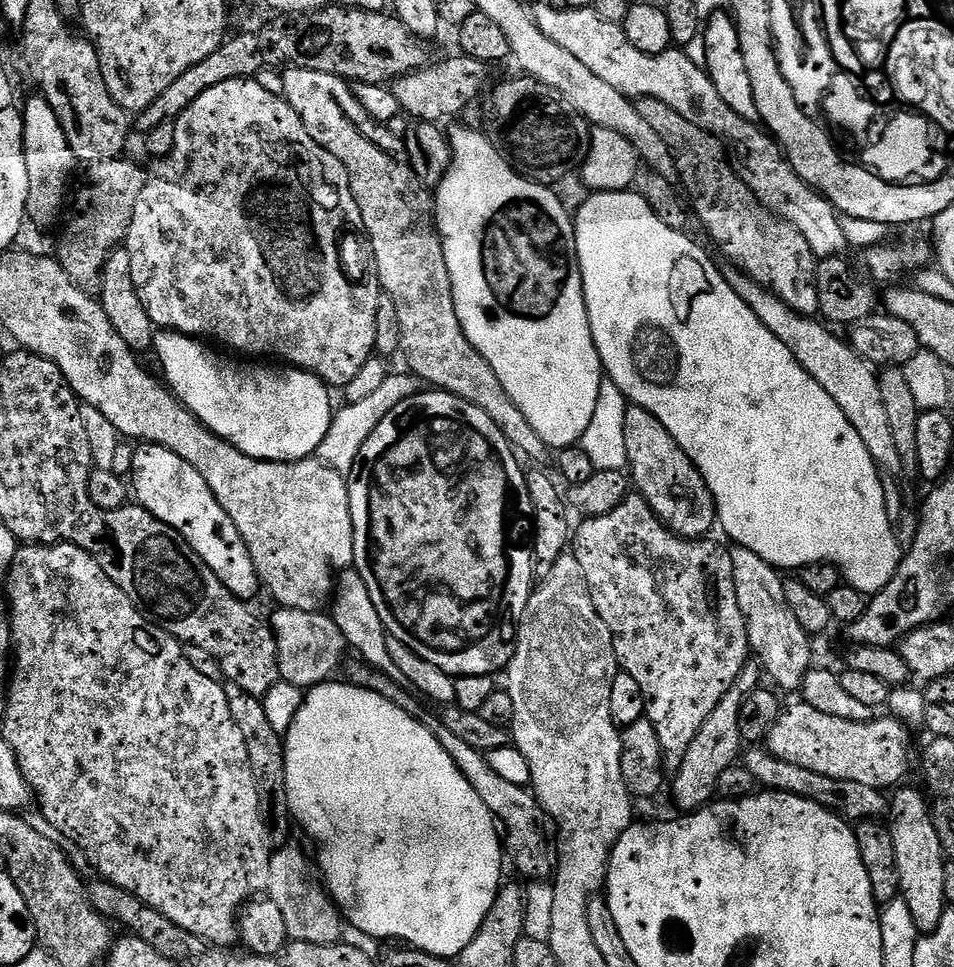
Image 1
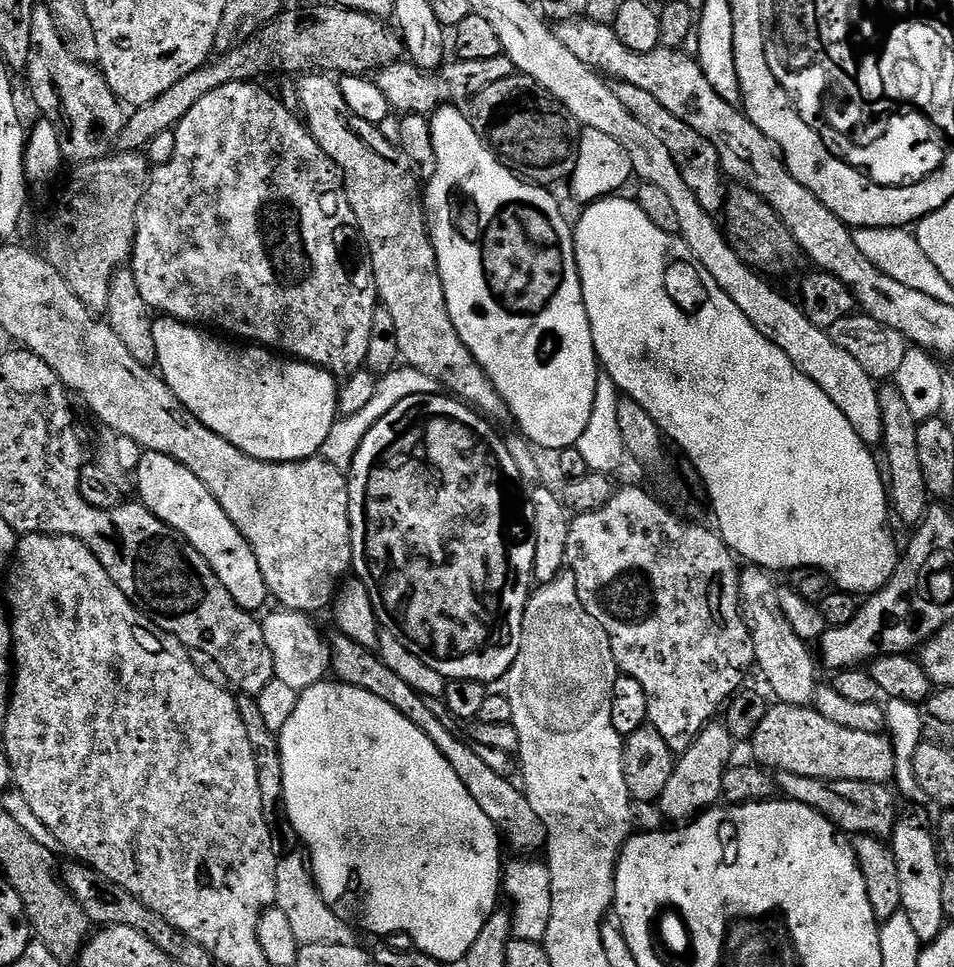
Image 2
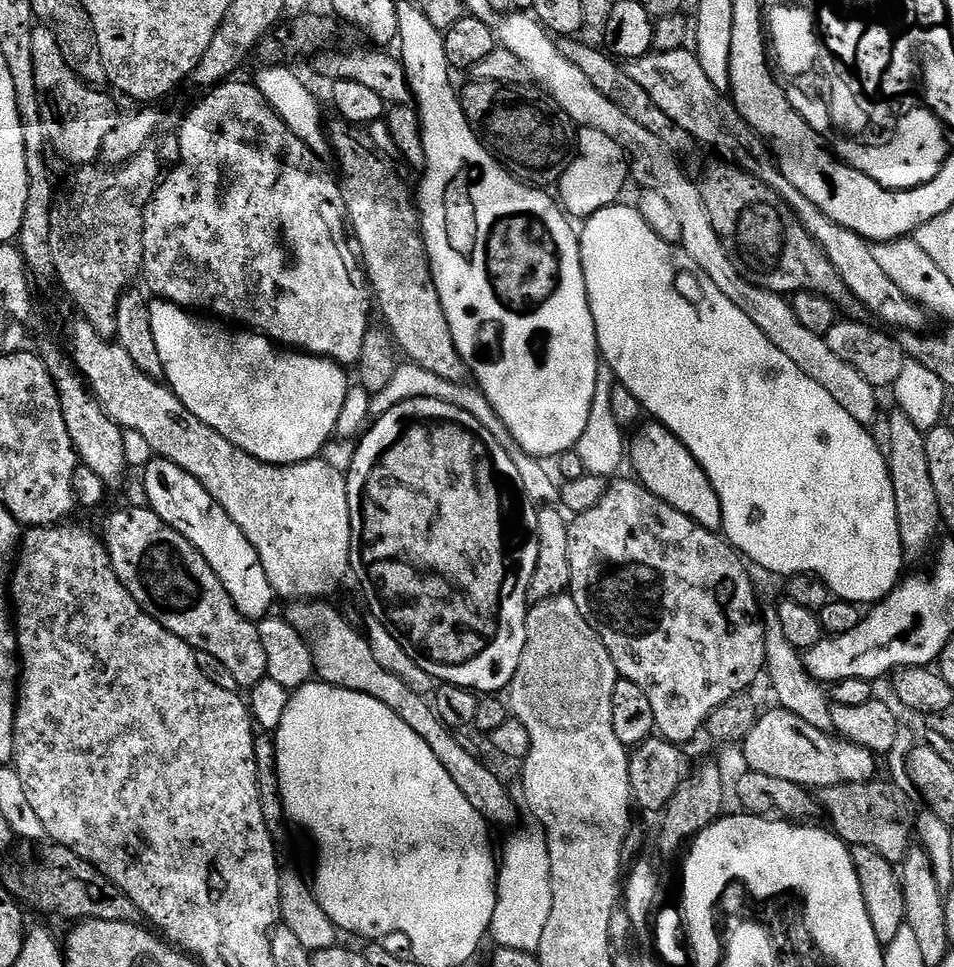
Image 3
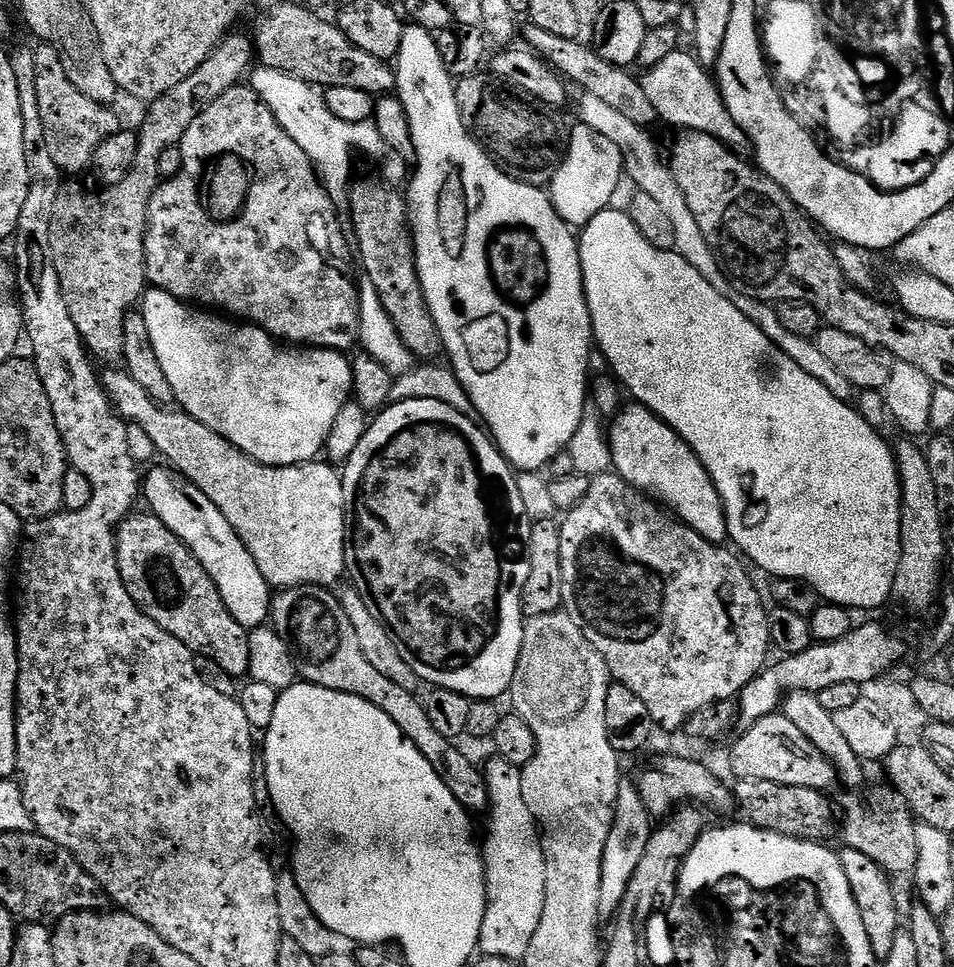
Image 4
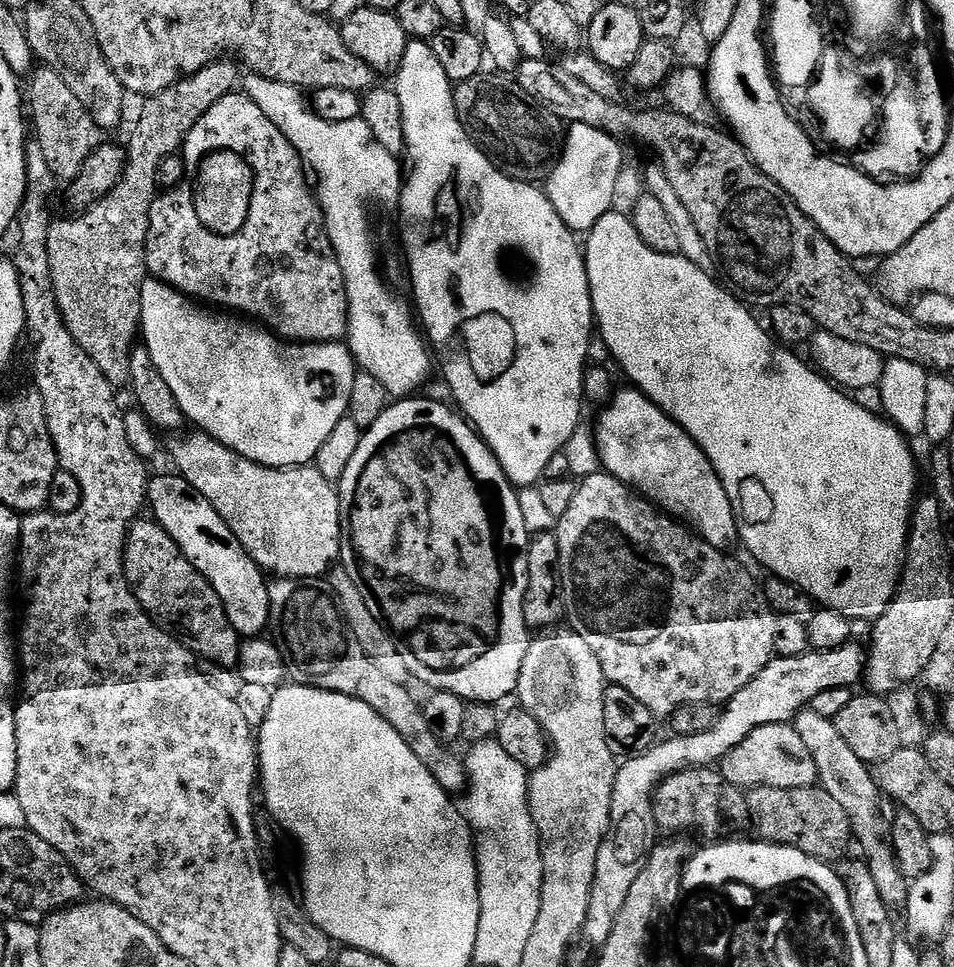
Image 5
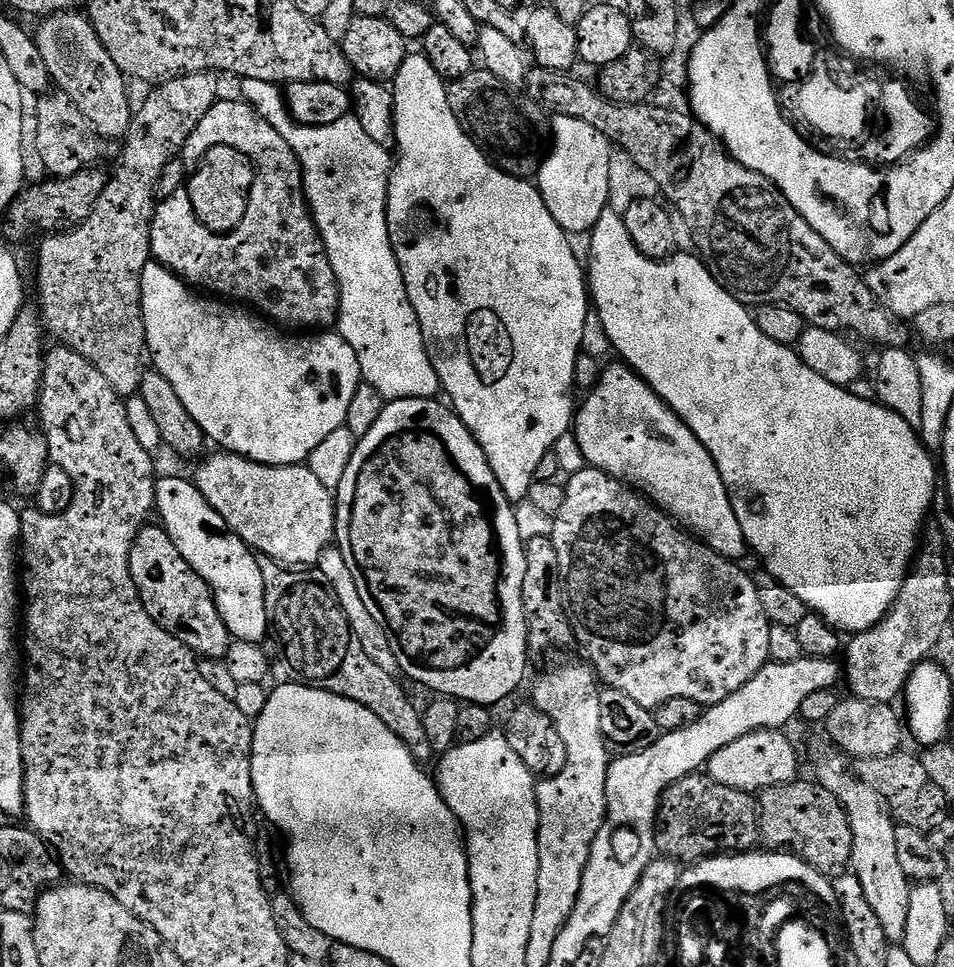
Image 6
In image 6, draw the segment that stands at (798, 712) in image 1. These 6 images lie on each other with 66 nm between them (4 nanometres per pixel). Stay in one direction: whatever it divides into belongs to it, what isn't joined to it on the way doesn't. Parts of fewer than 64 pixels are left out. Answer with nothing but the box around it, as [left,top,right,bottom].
[706,730,801,794]

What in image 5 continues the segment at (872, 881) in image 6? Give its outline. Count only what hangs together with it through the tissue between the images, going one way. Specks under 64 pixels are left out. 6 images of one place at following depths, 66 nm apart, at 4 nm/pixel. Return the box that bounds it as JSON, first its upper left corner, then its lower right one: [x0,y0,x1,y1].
[794,710,909,906]

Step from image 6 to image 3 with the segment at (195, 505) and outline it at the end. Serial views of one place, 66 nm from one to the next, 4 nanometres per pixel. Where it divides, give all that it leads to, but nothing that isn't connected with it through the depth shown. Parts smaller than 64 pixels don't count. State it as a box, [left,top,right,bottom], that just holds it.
[142,458,277,622]

